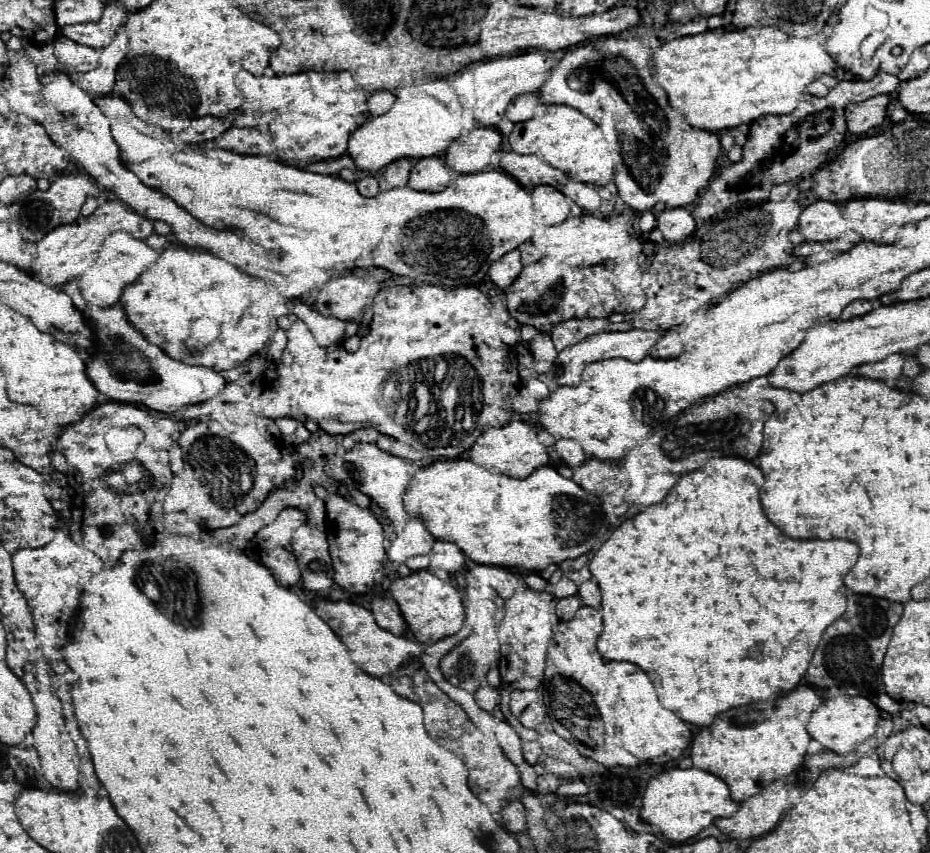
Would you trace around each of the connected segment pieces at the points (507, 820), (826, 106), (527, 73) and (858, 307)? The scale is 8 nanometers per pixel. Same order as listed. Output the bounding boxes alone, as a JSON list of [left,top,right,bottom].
[[502,801,525,833],[699,73,901,217],[453,51,553,125],[841,301,873,319]]

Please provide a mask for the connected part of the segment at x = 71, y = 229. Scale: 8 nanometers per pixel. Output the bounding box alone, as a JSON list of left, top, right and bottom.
[35,201,155,287]

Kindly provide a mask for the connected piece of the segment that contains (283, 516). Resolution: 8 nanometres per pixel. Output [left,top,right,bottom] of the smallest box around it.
[255,509,305,587]

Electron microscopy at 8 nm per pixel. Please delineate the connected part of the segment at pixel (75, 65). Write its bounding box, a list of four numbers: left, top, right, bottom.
[53,37,99,73]

